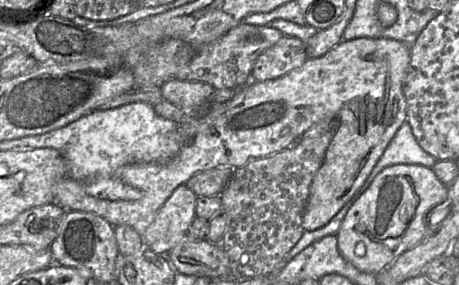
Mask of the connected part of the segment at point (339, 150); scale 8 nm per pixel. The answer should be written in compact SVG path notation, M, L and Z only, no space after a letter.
M356 38L350 41L341 40L341 42L328 51L325 55L318 58L308 58L306 62L299 68L291 71L285 76L264 82L256 82L243 89L231 100L220 103L211 104L208 107L204 107L198 116L190 117L190 121L184 121L178 125L178 132L181 136L181 148L178 155L171 161L165 164L130 164L126 165L118 170L118 180L124 184L129 185L142 191L143 196L138 201L110 201L95 198L89 195L84 188L84 185L69 177L64 178L53 187L53 202L67 211L73 212L87 212L102 217L113 227L129 226L133 228L140 236L144 237L148 227L153 223L161 208L166 201L171 197L173 192L180 186L186 185L187 182L195 175L212 170L219 167L230 167L238 169L245 166L247 163L253 160L261 159L275 153L281 152L289 148L292 144L296 144L299 138L309 130L316 123L327 118L338 118L340 125L332 140L326 149L323 163L317 173L315 174L310 186L309 198L305 207L305 211L302 219L302 227L306 231L314 231L327 225L330 220L343 208L343 206L355 195L355 193L363 186L369 175L371 174L376 163L381 158L382 154L386 150L387 146L391 142L392 138L396 134L400 126L407 122L407 103L403 94L404 80L407 74L408 65L410 62L410 46L400 42L398 40L389 38Z

